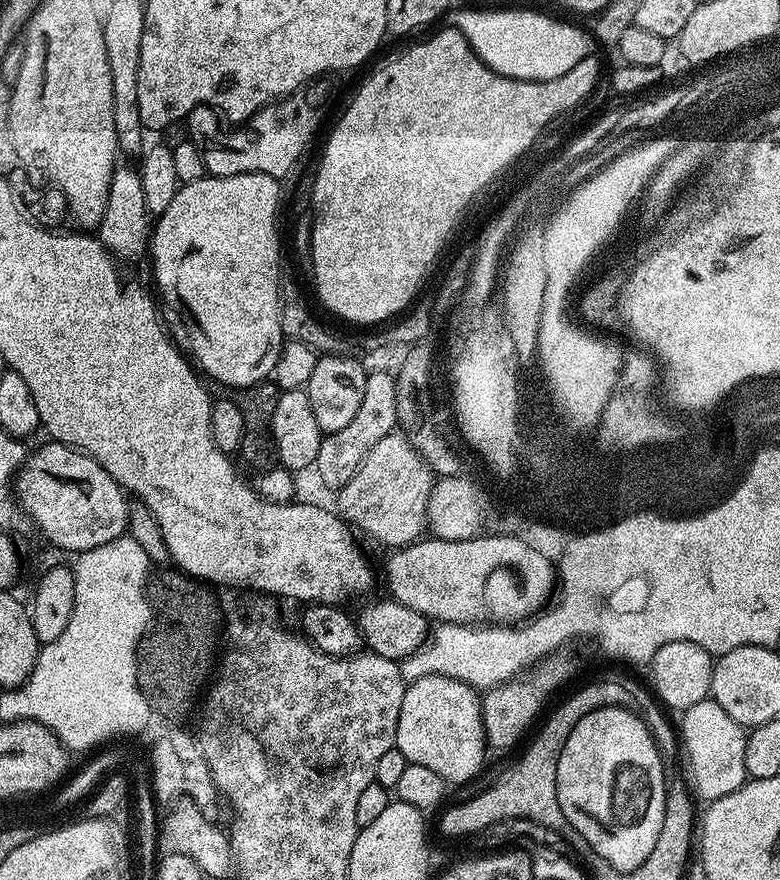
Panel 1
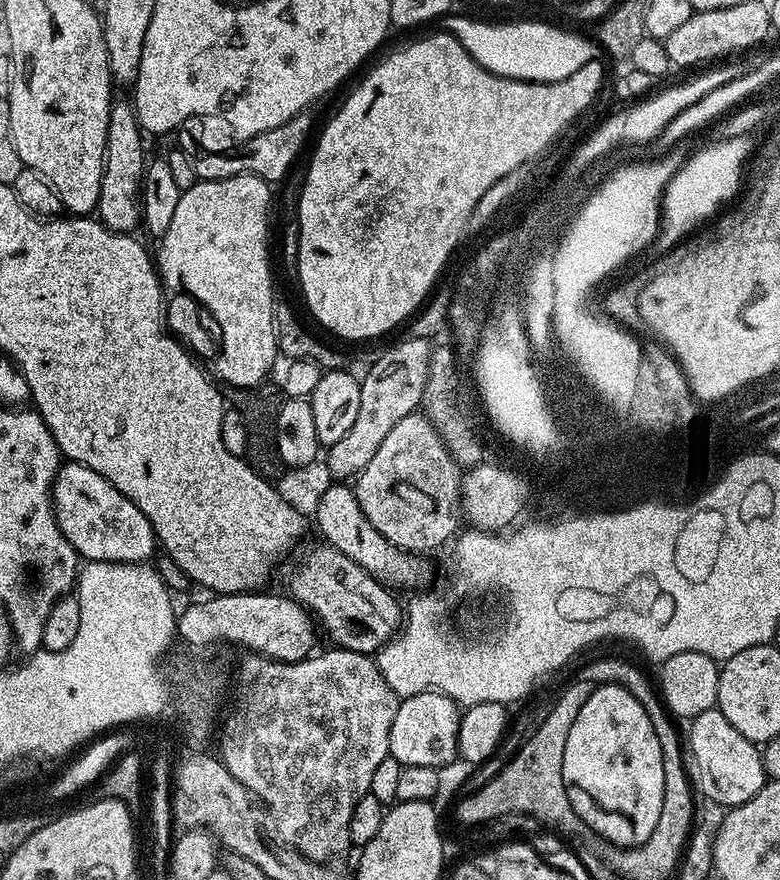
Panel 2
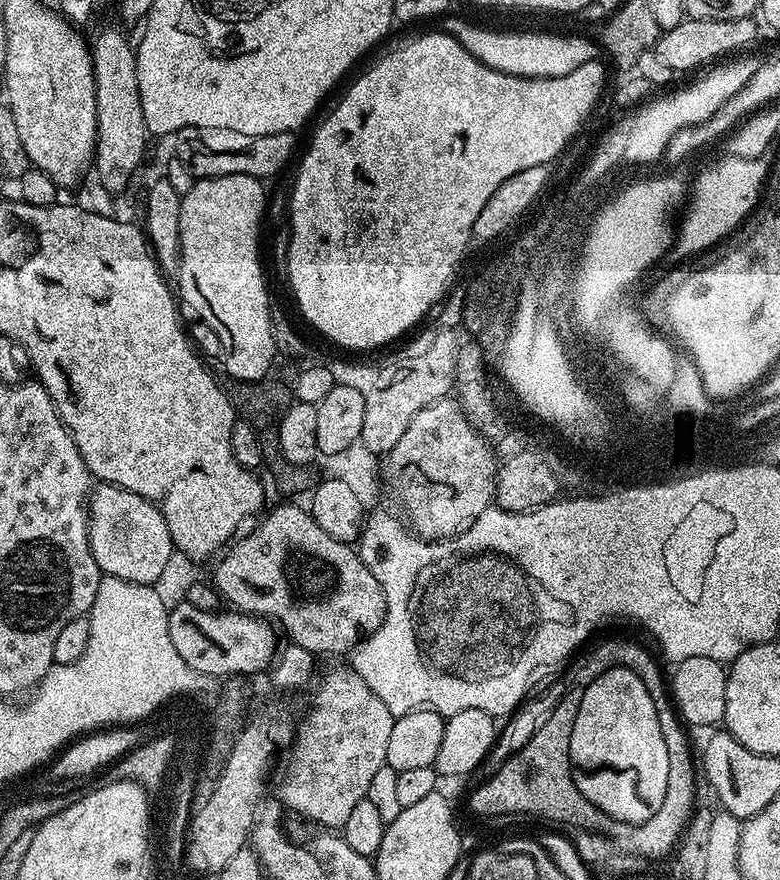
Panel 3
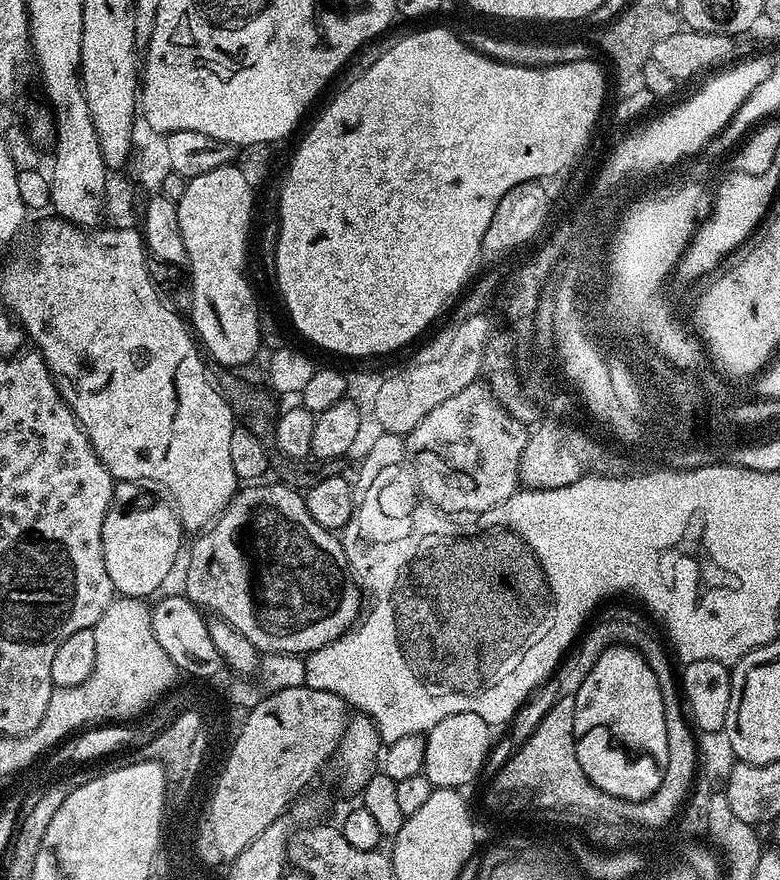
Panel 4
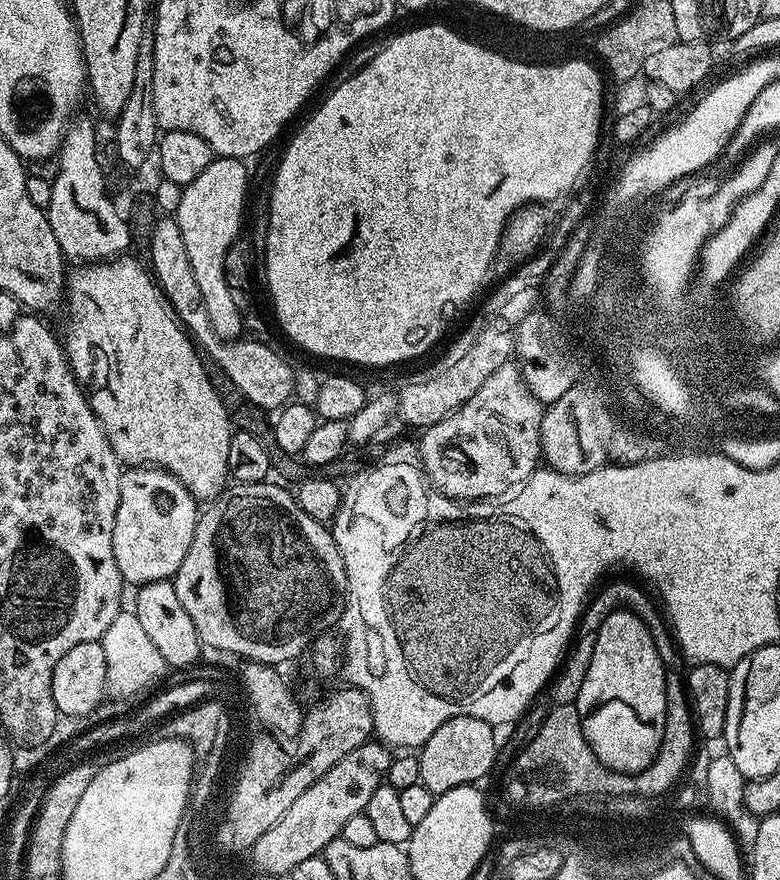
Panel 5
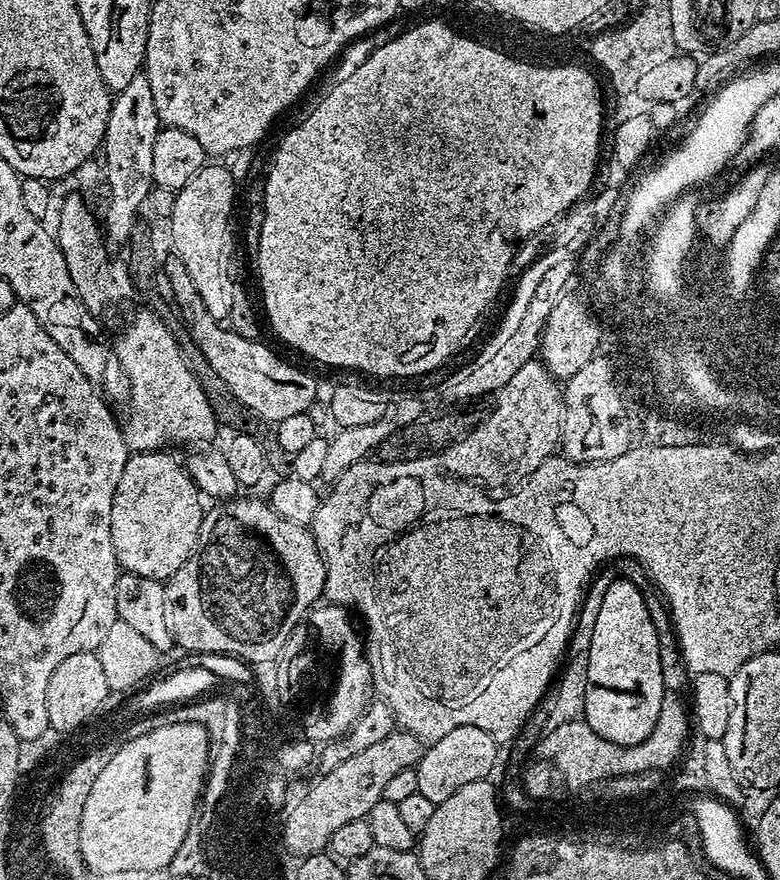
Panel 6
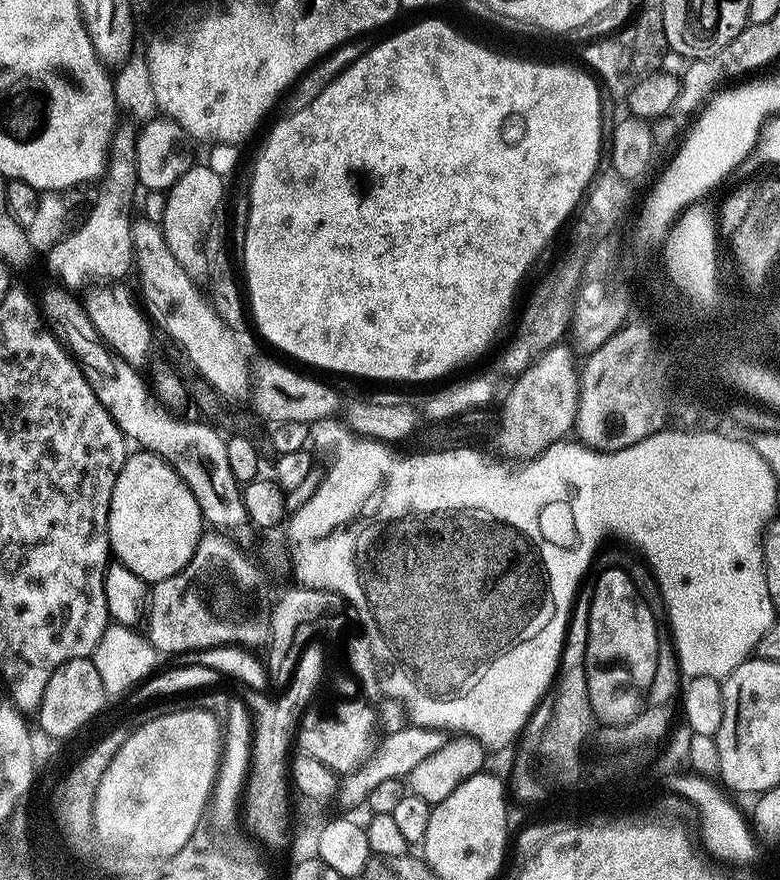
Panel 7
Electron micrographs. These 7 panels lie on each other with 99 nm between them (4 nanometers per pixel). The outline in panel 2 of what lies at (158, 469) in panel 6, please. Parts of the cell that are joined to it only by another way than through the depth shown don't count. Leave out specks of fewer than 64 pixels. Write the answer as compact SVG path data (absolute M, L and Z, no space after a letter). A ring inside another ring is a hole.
M75 462L65 463L52 486L52 502L56 510L56 521L64 537L74 546L77 556L85 561L114 560L117 564L138 564L153 559L152 551L157 551L158 541L146 514L134 506L130 497L122 495L110 482L106 482L102 474Z

